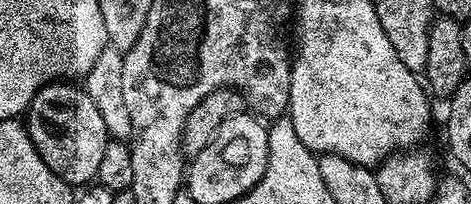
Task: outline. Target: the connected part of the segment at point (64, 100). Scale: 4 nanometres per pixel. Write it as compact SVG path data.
M48 84L35 93L27 108L25 125L32 145L56 178L68 187L83 188L95 178L97 168L101 168L101 156L105 156L109 135L86 89L63 85L67 84Z

